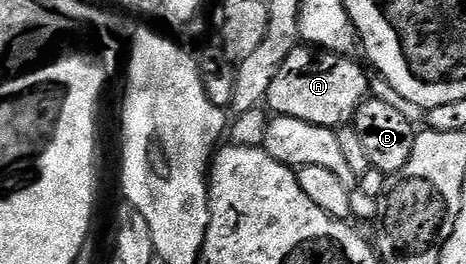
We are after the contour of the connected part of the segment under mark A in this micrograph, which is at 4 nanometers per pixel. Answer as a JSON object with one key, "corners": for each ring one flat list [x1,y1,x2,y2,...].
{"corners":[[298,46,287,54,287,62,279,66,279,74,271,82,267,108,279,116,300,118,303,122,336,130,352,121,370,92,370,77,365,77,364,70,353,58,313,46]]}

